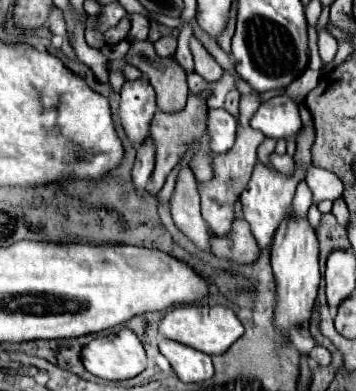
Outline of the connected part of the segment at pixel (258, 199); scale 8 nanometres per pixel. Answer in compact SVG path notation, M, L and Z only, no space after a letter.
M313 127L305 129L303 135L299 135L299 141L297 141L297 153L295 153L295 163L297 163L297 171L293 177L283 177L279 171L275 171L273 167L265 167L265 165L257 165L255 171L253 171L253 177L247 185L247 189L241 193L241 203L243 203L243 217L245 221L251 225L251 233L257 241L257 245L261 249L267 249L271 247L273 243L273 237L279 229L279 225L283 221L289 219L291 211L293 211L293 197L295 197L295 187L297 183L305 177L305 165L311 161L311 153L309 153L309 147L313 143Z

